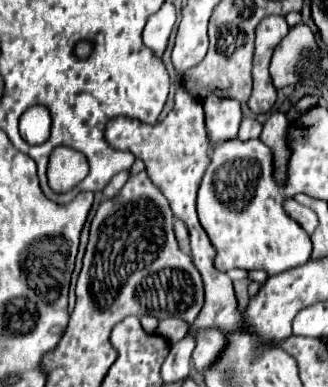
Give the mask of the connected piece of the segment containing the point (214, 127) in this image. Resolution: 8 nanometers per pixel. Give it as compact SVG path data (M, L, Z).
M207 96L203 100L205 110L205 128L211 144L237 138L241 122L241 106L233 98Z

